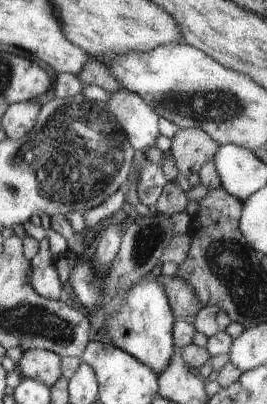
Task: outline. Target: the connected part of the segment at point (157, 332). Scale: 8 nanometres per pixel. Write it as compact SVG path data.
M149 274L138 284L128 288L126 294L122 294L122 306L116 312L106 314L103 332L108 335L114 346L127 352L138 362L150 366L160 376L170 364L174 352L177 351L173 342L175 319L164 288L160 286L160 282L153 277L153 274Z

